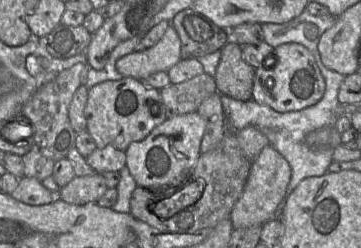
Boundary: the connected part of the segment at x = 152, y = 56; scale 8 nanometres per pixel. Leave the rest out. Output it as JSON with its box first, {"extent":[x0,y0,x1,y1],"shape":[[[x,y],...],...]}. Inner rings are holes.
{"extent":[116,26,181,80],"shape":[[[169,26],[153,47],[142,52],[132,52],[116,63],[123,77],[144,80],[157,72],[167,72],[181,60],[181,42],[175,29]]]}

